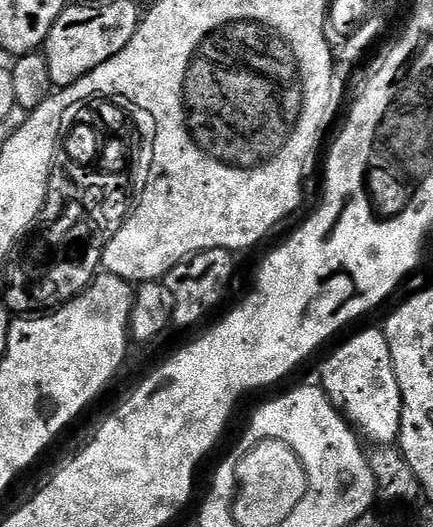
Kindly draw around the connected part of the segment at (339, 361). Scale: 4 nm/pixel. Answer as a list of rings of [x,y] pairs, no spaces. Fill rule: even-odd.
[[[383,330],[360,331],[353,339],[348,339],[324,363],[324,384],[322,390],[326,398],[337,411],[348,420],[358,432],[361,440],[369,439],[372,445],[392,445],[399,440],[402,409],[398,377],[394,377],[390,345],[386,341]]]

